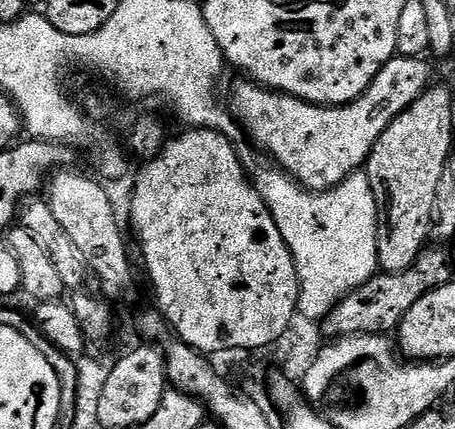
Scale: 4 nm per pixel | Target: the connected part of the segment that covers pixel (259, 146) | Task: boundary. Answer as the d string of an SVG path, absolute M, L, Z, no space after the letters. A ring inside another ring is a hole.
M394 56L354 102L342 106L317 106L314 102L304 102L302 98L278 90L269 90L265 86L257 85L256 82L241 80L233 90L231 113L247 138L249 134L248 141L260 153L272 159L298 186L303 186L315 194L324 194L326 190L333 190L352 174L358 173L369 161L379 136L383 136L391 120L395 120L411 104L415 104L415 100L419 100L419 96L423 96L423 92L429 89L434 81L433 70L425 61L424 57Z

